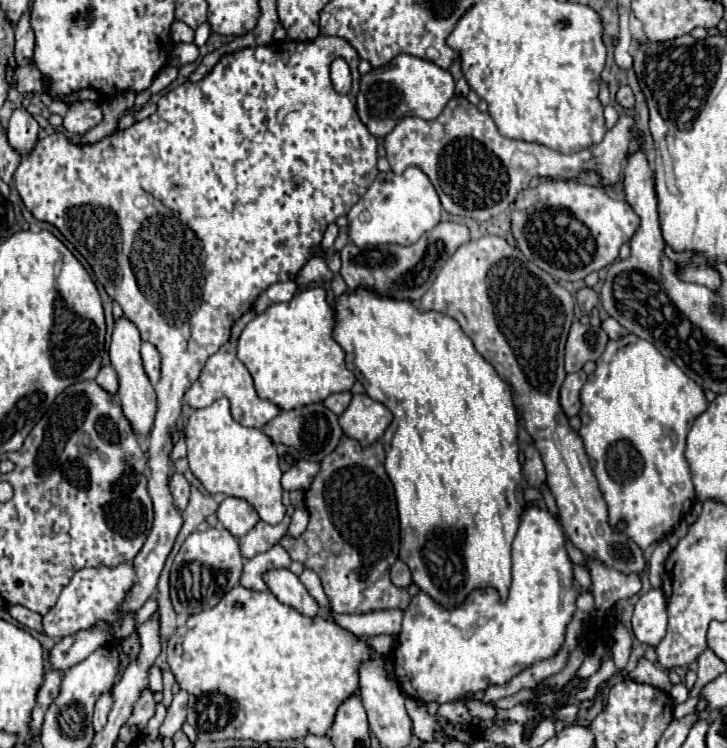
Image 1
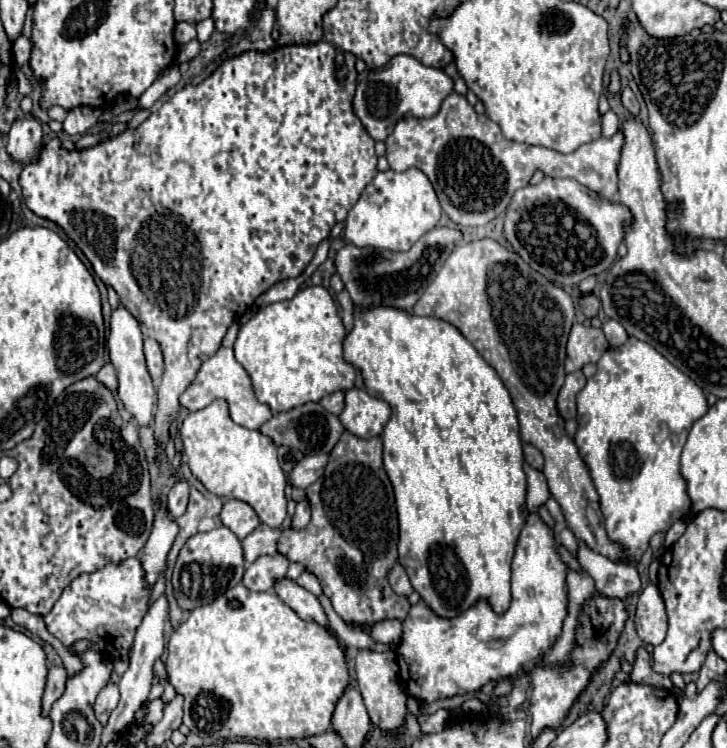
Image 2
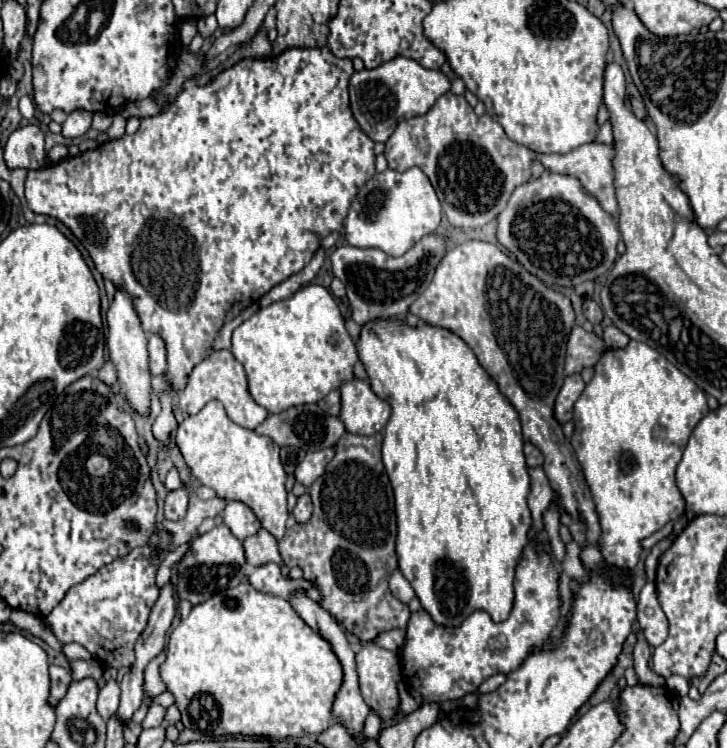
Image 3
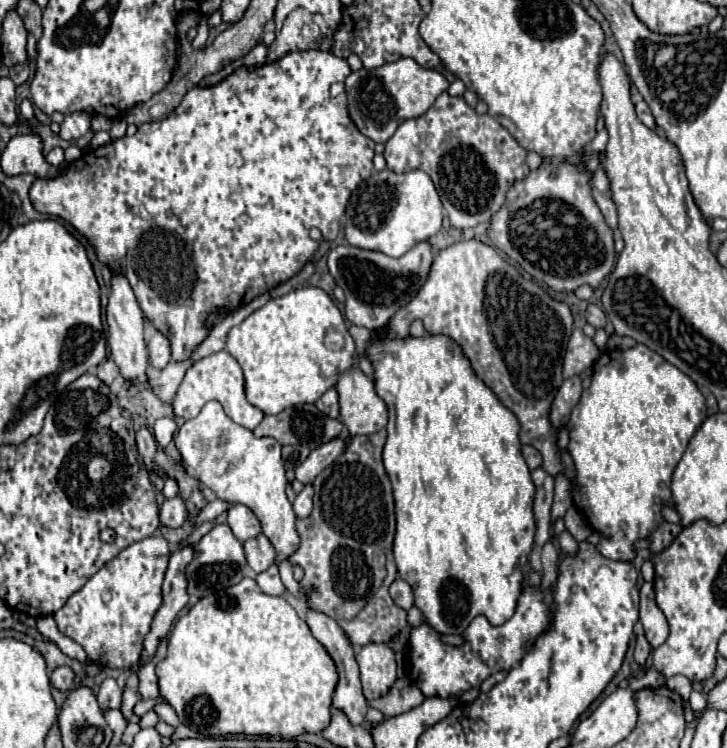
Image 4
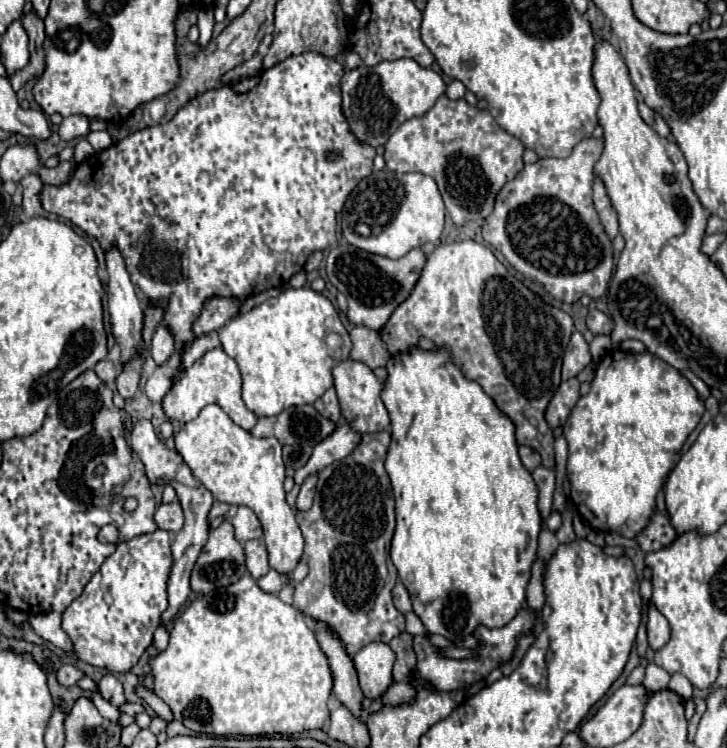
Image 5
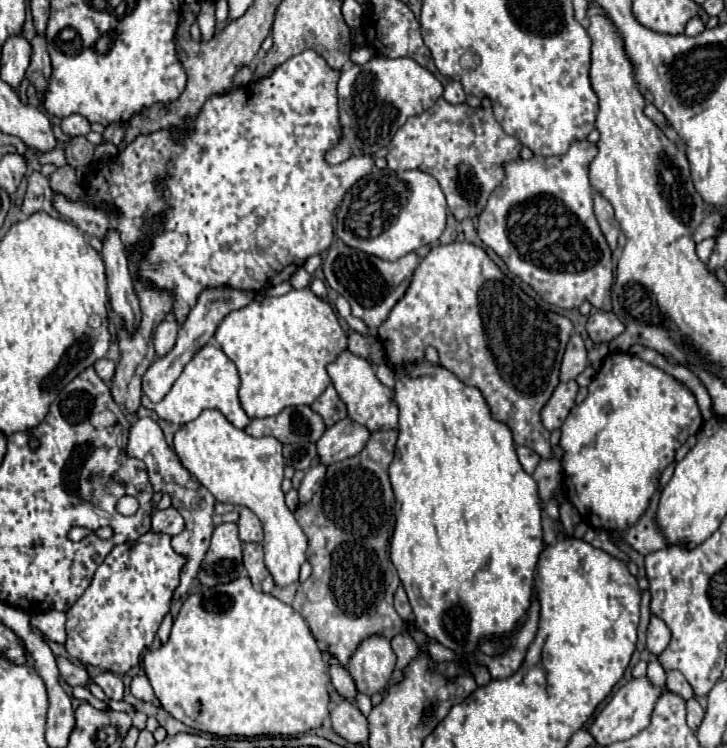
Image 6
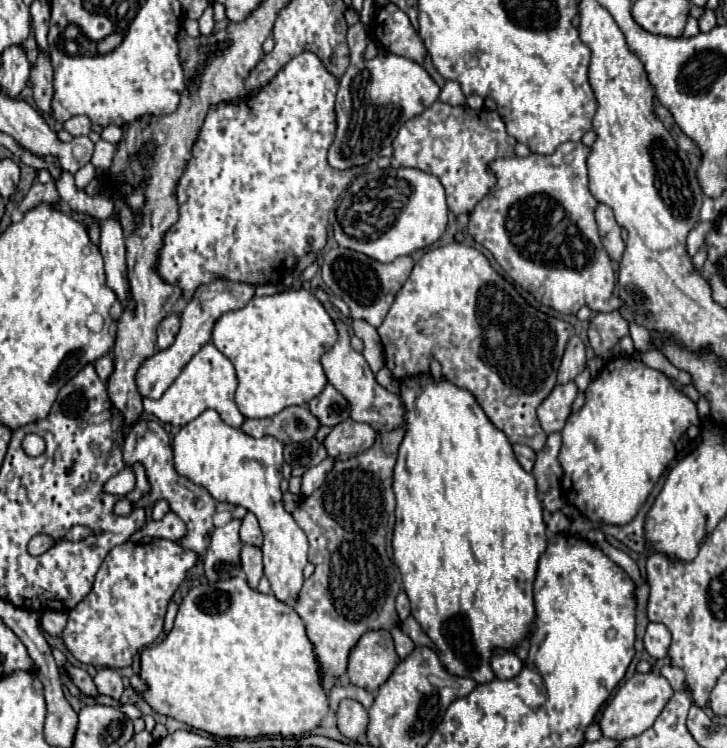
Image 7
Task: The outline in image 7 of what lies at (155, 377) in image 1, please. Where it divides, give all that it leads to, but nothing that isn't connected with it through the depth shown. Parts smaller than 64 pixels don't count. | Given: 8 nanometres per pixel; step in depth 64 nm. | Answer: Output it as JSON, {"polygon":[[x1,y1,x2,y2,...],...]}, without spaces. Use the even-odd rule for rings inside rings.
{"polygon":[[168,314,160,326,158,326,158,348,164,350,174,342,174,336,180,328,180,316,178,314]]}

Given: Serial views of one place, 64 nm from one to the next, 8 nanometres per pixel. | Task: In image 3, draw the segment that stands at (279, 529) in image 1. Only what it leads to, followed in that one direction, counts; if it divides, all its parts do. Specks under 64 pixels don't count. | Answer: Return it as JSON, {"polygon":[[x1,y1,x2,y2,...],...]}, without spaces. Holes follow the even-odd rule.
{"polygon":[[264,528,244,540,244,550,246,550,248,564,252,564,254,568,258,568,260,564,276,562,281,567,283,577,288,577,290,569,285,565,278,552,278,542]]}

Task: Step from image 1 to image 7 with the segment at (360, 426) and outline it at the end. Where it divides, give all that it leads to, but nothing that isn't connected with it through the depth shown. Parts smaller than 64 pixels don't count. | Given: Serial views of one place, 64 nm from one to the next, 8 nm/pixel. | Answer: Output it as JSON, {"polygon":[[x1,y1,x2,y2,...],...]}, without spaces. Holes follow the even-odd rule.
{"polygon":[[334,322,336,324,336,332,338,332,338,340,336,344,332,344,332,348,328,348,322,356,322,368,324,374,328,378,328,382,346,396,346,400,352,406,352,420,356,422,366,422,370,426,374,426,378,432,386,432,386,430,394,430,400,428,404,424,404,402,400,400,398,394,388,392,386,388,382,388,372,370,368,368,364,356,360,352,356,352,350,344,350,328,344,322]]}

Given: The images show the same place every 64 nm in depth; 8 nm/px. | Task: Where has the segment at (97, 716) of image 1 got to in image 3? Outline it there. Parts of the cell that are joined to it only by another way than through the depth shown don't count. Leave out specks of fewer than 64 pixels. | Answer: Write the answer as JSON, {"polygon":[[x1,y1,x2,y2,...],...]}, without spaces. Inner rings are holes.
{"polygon":[[108,680,98,692,98,714,108,720,120,704,120,686,114,680]]}

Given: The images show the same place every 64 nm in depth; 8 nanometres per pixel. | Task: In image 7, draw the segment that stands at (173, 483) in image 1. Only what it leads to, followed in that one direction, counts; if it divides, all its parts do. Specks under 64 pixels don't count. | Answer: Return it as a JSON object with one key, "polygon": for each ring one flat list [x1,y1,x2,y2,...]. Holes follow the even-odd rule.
{"polygon":[[168,512,160,522,154,522,150,520,144,528,140,528,138,532,135,532,130,540,133,542,139,542,144,537,166,538,166,540,182,540,186,536,186,526,184,522,174,514,174,512]]}

